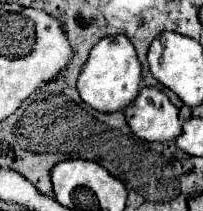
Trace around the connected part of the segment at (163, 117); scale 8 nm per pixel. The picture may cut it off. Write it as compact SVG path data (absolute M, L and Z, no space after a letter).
M143 87L125 115L131 131L143 141L173 141L183 131L177 107L157 87Z

